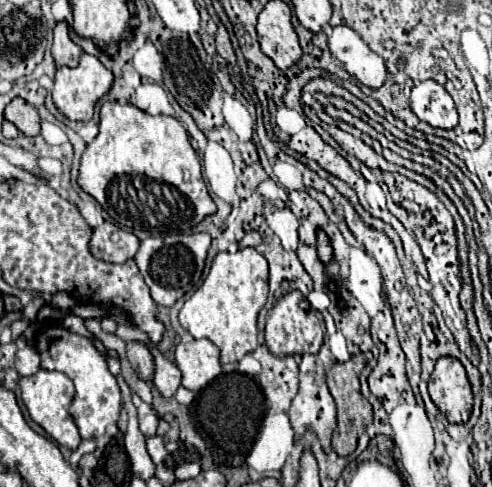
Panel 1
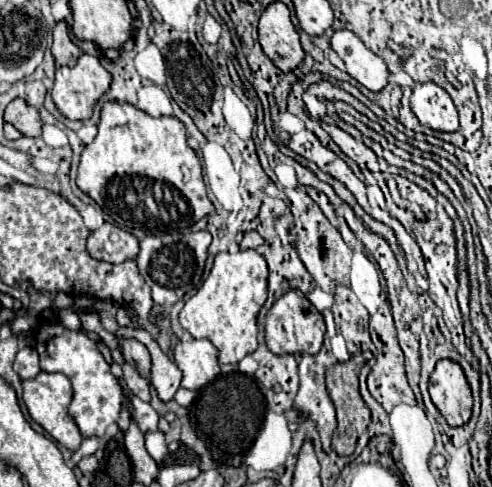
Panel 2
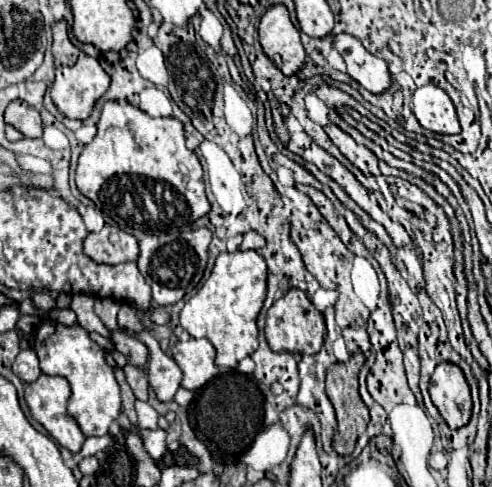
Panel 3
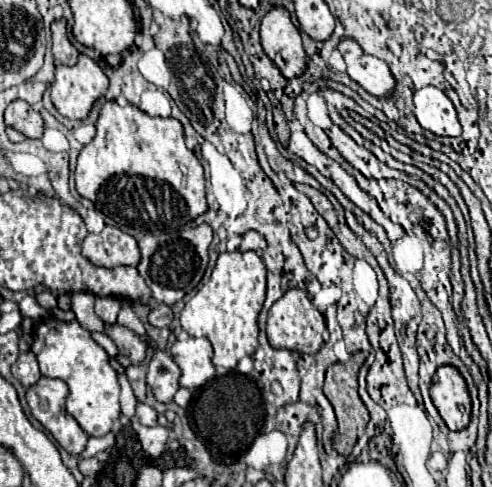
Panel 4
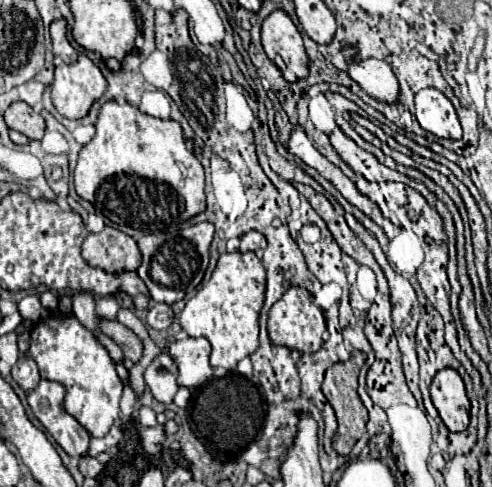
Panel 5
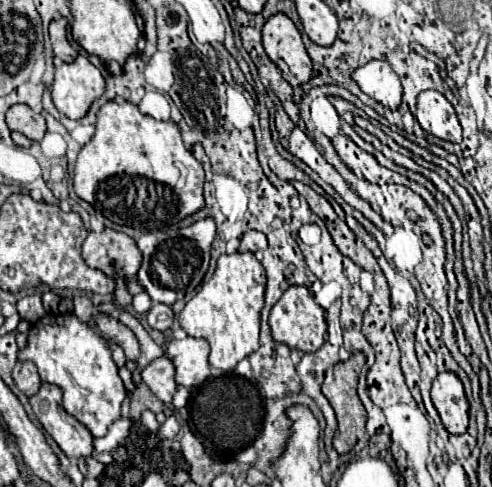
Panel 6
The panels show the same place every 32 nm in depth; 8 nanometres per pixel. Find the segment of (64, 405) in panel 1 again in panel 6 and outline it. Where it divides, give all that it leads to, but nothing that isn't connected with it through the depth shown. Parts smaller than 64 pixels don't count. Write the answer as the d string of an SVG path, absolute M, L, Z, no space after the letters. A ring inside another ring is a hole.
M42 384L40 392L30 398L34 416L60 446L68 458L92 456L94 436L74 416L62 408L62 392L54 384Z

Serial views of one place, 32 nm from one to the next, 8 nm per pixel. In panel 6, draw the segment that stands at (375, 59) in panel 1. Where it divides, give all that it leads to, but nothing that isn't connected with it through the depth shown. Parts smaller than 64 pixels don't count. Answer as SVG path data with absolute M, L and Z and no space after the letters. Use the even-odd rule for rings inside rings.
M372 60L354 70L352 78L364 94L380 102L388 110L398 110L402 104L402 82L392 66L384 60Z

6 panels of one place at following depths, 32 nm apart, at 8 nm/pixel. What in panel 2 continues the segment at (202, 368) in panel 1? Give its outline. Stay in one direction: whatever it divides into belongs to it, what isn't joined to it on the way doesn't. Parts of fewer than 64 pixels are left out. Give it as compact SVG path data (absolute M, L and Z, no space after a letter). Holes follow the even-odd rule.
M180 340L174 348L174 360L184 374L182 386L194 392L220 374L216 346L210 340Z

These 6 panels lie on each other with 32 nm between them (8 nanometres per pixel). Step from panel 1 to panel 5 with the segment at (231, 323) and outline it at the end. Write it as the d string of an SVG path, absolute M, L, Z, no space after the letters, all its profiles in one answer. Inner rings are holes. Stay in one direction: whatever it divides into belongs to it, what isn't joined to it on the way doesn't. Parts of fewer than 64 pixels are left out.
M254 252L222 254L212 278L186 302L180 312L180 326L188 336L202 336L212 344L210 364L214 368L234 370L236 364L258 348L258 318L264 306L266 270Z

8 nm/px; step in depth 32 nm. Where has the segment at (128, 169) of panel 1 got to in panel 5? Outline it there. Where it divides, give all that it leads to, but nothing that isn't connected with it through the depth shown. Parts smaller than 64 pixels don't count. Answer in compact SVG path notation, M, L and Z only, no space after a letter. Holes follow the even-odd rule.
M112 100L100 108L96 134L86 146L82 146L78 154L74 188L80 198L88 200L114 224L126 224L144 232L160 232L170 226L178 226L206 208L204 168L186 148L180 124L174 120L156 120L152 116L144 116L134 104L128 102L120 104Z

